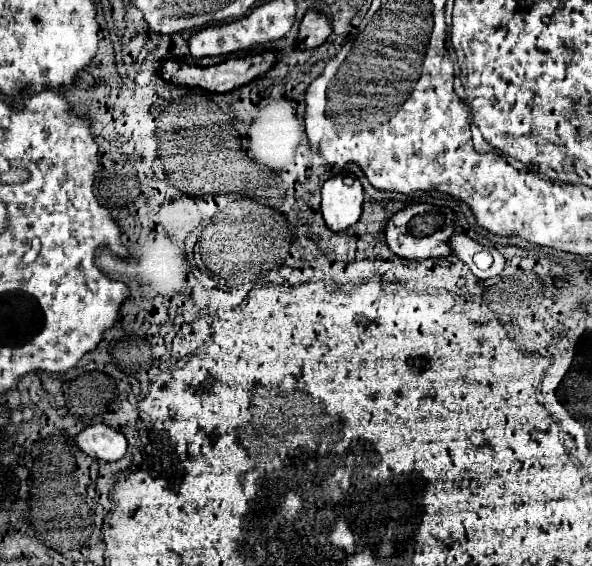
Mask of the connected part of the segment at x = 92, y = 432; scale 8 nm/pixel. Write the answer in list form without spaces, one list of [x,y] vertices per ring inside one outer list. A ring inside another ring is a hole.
[[[90,425],[76,437],[78,447],[100,461],[118,461],[126,453],[126,437],[108,425]]]

